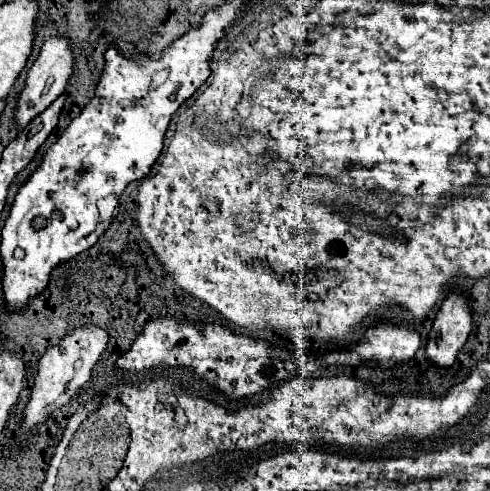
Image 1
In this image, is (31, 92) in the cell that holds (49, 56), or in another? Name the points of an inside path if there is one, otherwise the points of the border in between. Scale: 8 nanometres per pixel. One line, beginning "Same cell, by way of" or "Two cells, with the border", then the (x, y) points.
Same cell, by way of (44, 76)

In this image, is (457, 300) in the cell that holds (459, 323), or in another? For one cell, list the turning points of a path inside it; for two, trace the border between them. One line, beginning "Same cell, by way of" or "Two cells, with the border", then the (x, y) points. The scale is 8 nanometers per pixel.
Same cell, by way of (459, 313)

